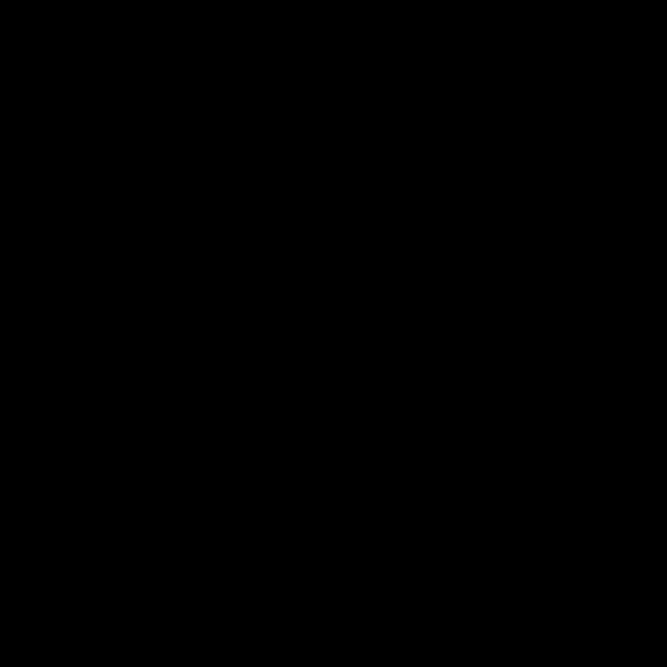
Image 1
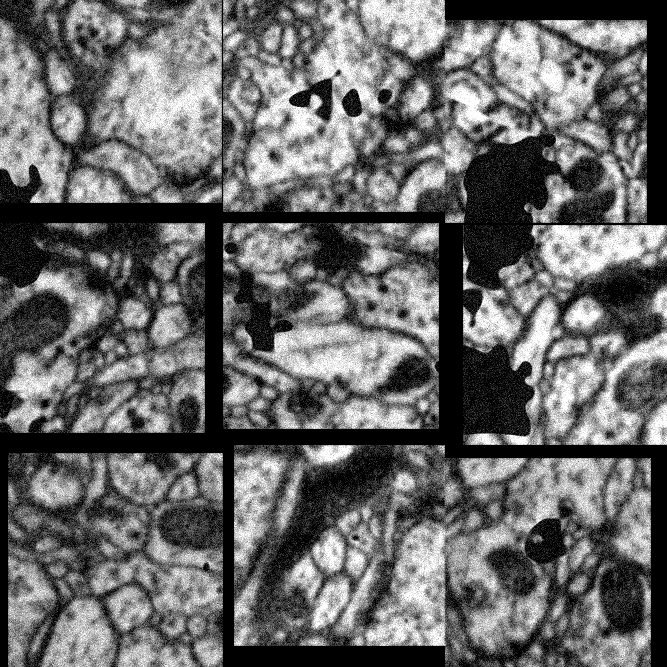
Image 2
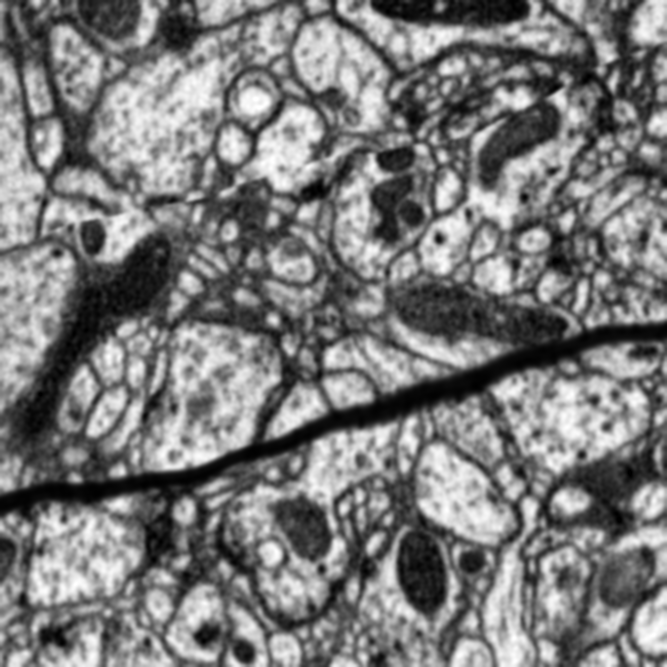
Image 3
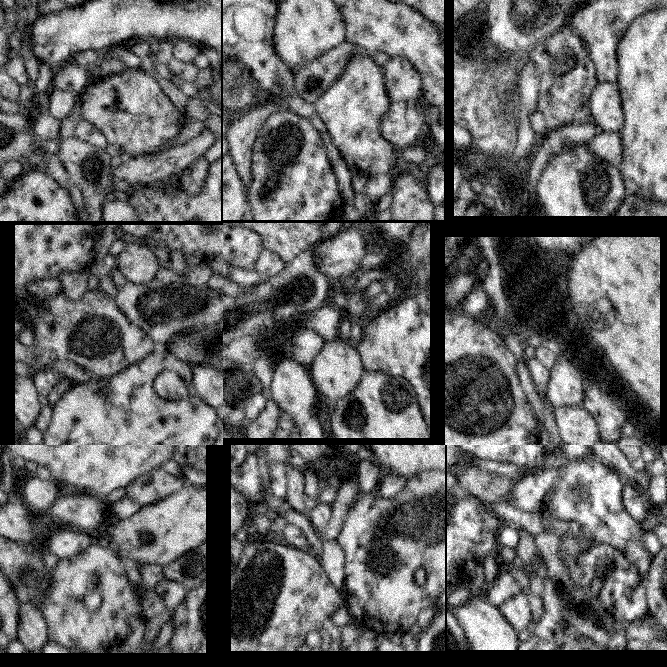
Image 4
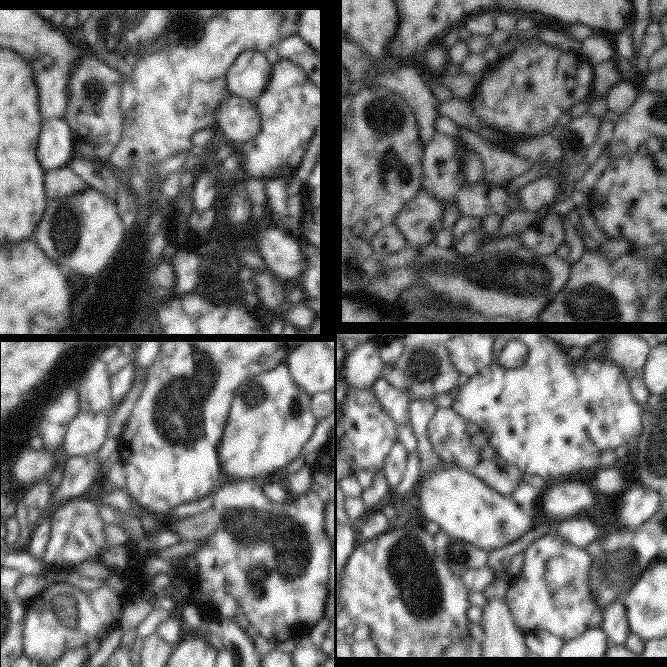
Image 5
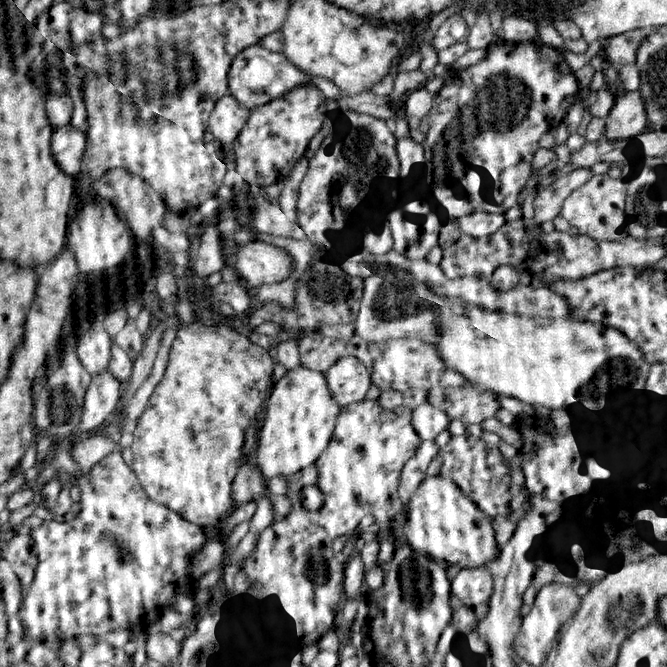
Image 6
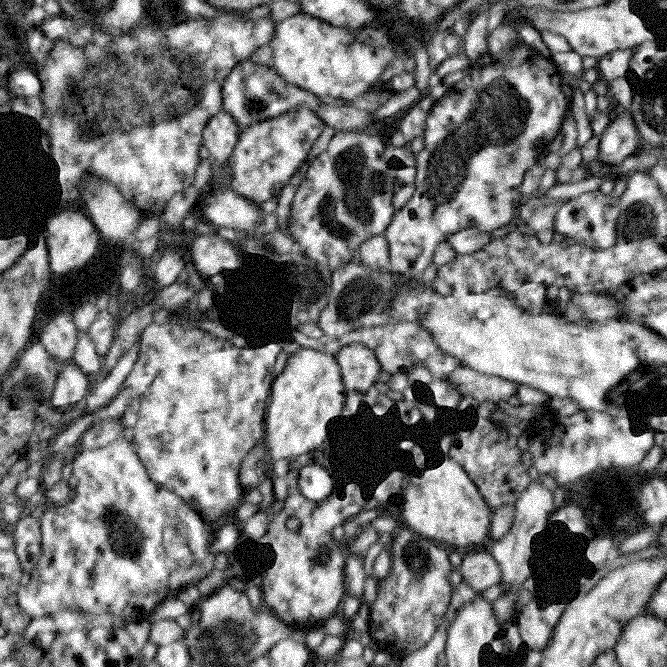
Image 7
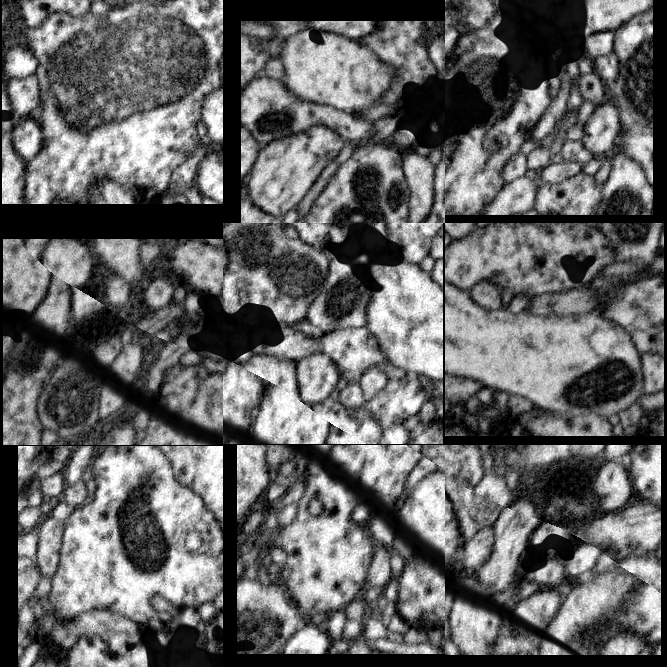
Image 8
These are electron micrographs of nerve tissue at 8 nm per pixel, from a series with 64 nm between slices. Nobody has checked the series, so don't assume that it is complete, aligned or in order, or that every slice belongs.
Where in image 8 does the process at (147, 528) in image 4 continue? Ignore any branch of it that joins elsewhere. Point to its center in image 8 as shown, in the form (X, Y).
(435, 522)

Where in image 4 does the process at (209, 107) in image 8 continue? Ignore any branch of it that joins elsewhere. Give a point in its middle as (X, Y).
(405, 120)

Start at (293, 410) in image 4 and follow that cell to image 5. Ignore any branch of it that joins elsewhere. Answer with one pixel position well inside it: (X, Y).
(361, 370)

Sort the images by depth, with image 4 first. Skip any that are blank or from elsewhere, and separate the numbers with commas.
4, 5, 3, 2, 6, 7, 8

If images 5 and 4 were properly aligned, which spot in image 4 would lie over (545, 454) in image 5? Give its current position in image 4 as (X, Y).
(105, 467)

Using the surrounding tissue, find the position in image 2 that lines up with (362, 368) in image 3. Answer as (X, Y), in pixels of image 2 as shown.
(135, 583)

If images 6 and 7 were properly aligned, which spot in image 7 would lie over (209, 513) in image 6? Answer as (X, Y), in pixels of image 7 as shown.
(214, 498)

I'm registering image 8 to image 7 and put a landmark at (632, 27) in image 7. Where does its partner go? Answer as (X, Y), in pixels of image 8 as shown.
(620, 6)

